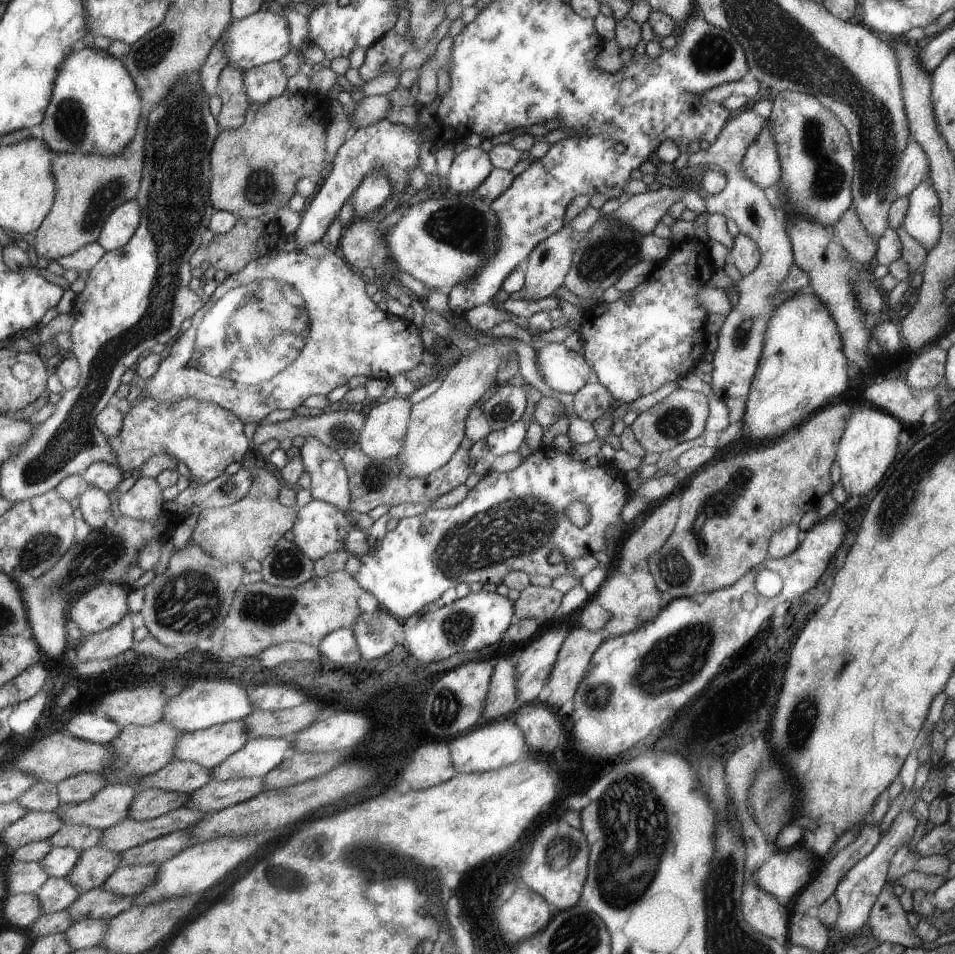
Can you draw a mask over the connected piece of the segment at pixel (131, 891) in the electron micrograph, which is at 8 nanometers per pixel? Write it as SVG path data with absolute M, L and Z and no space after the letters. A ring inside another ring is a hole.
M157 864L120 865L100 888L118 896L135 897L154 880L158 869Z

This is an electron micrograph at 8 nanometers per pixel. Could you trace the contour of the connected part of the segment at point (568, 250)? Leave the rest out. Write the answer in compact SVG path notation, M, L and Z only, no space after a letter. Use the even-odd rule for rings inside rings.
M563 226L532 249L526 260L526 284L523 286L526 290L525 301L545 299L563 286L576 247L572 231L570 226Z

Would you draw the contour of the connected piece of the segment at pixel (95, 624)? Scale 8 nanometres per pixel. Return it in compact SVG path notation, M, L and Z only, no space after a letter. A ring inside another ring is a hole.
M124 581L100 583L92 590L72 598L67 616L88 635L102 632L130 613L128 593L129 587Z

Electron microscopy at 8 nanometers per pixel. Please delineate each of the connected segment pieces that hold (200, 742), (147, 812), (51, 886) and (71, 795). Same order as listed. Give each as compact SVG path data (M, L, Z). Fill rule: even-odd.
M230 721L193 733L182 733L175 746L173 758L214 769L231 754L242 749L247 742L245 724L242 721Z
M154 788L143 790L135 796L126 817L135 821L158 818L160 815L185 806L187 796Z
M48 877L34 894L40 901L43 914L66 910L80 895L81 892L71 882L58 877Z
M82 773L65 778L57 783L57 793L61 803L81 803L99 793L107 784L103 775Z

